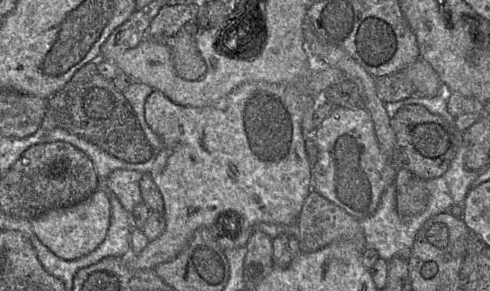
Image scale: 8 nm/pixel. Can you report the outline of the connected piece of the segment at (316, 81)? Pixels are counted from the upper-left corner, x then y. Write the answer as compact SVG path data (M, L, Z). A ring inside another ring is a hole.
M310 56L310 71L311 71L311 73L308 74L306 79L303 79L300 82L291 82L291 83L246 82L246 83L243 83L240 86L238 86L237 88L235 88L232 92L230 92L227 96L225 96L220 101L218 101L212 105L205 106L205 107L189 107L189 106L182 106L179 104L175 104L173 101L171 101L168 97L166 97L160 91L153 90L153 92L148 96L148 98L145 101L145 108L144 108L145 120L146 120L147 124L150 126L150 128L152 129L152 131L157 136L159 136L161 138L161 140L163 141L163 148L161 149L161 151L157 155L157 157L154 161L153 167L152 167L149 174L151 175L153 181L155 182L156 186L158 187L158 189L163 197L163 201L164 201L163 215L165 218L166 226L165 226L164 232L158 238L150 241L147 244L147 246L143 249L143 251L141 251L139 254L137 254L137 255L130 254L128 257L120 257L120 258L126 258L128 263L131 266L138 268L138 269L154 269L157 265L174 259L188 244L188 242L190 241L190 239L196 229L198 229L199 227L202 227L202 226L213 227L214 224L216 223L218 217L223 213L235 213L238 215L238 217L227 218L228 220L235 221L235 223L232 223L232 224L237 224L237 222L240 222L240 219L243 219L245 222L248 222L250 225L253 225L254 227L257 227L257 225L260 223L272 223L272 224L278 224L278 225L295 224L298 220L299 215L300 215L303 203L304 203L306 197L308 196L308 194L310 193L310 191L312 190L312 165L309 161L309 158L308 158L308 155L306 152L305 138L304 138L303 130L302 130L302 119L303 119L303 114L304 114L304 98L305 97L322 96L329 87L348 79L346 77L346 75L341 70L336 69L336 68L332 68L329 66L323 66L323 64L319 60L313 59L311 56Z

